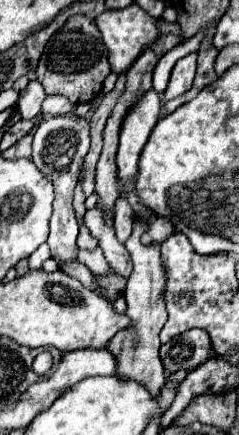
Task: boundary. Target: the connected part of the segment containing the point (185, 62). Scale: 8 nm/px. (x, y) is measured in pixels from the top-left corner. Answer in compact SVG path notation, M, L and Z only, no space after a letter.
M190 53L186 57L182 57L174 69L172 69L172 77L168 83L168 89L162 93L164 101L170 101L182 93L186 93L192 87L192 79L196 73L196 53Z

